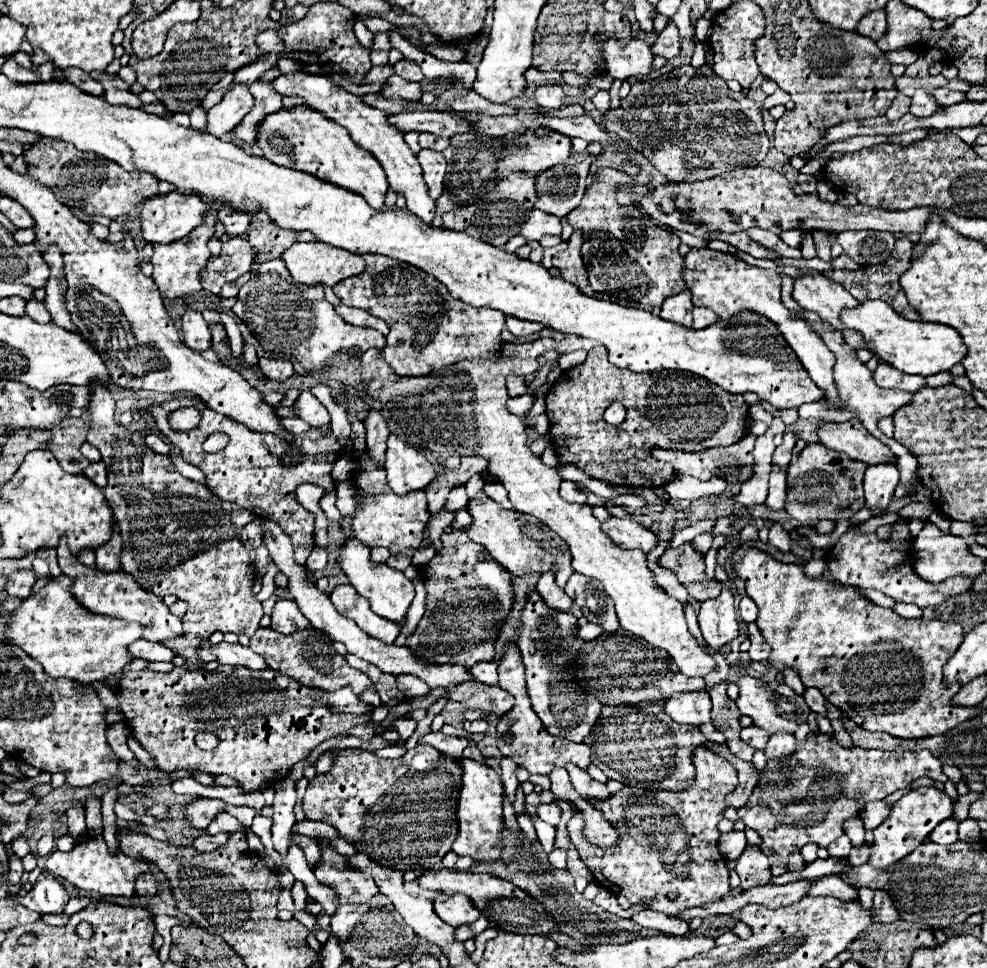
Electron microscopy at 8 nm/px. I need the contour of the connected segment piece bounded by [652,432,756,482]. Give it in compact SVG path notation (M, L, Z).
M746 434L738 444L726 446L726 448L710 448L710 450L702 450L702 452L680 452L680 450L662 450L662 448L654 448L652 456L656 460L662 462L670 462L676 470L676 474L688 474L694 476L698 480L710 480L712 476L718 476L726 482L746 482L748 478L752 478L752 466L754 466L754 442L756 442L756 434Z

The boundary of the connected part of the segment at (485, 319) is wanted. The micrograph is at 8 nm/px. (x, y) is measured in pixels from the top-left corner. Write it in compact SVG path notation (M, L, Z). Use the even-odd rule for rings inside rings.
M362 256L366 270L334 286L334 294L346 306L362 308L382 318L390 332L382 350L384 360L400 376L426 376L444 366L470 358L492 358L498 350L506 314L490 308L474 308L454 300L434 276L388 256Z

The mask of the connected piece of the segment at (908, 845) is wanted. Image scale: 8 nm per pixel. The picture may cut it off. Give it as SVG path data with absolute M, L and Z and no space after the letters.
M920 786L916 790L910 790L890 806L888 818L874 828L874 844L868 862L876 868L886 868L902 860L904 856L914 852L942 820L948 820L950 816L952 816L952 800L936 786Z

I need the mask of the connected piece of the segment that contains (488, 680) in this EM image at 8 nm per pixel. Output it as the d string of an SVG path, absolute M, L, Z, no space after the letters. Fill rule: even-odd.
M480 662L472 666L474 678L484 684L498 684L498 664L496 662Z

